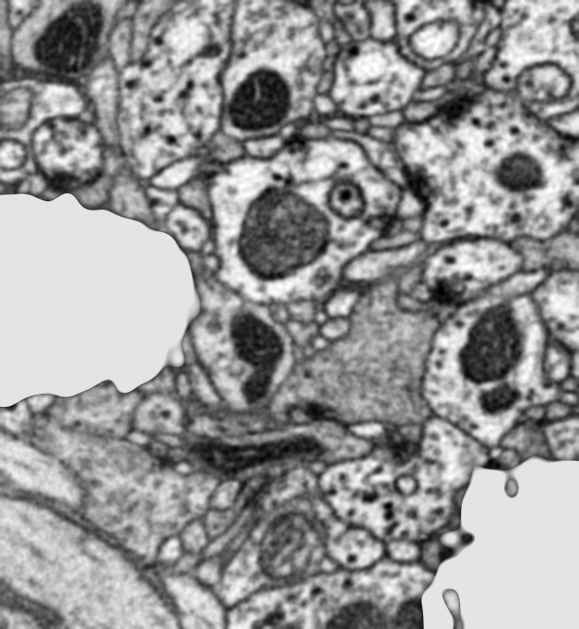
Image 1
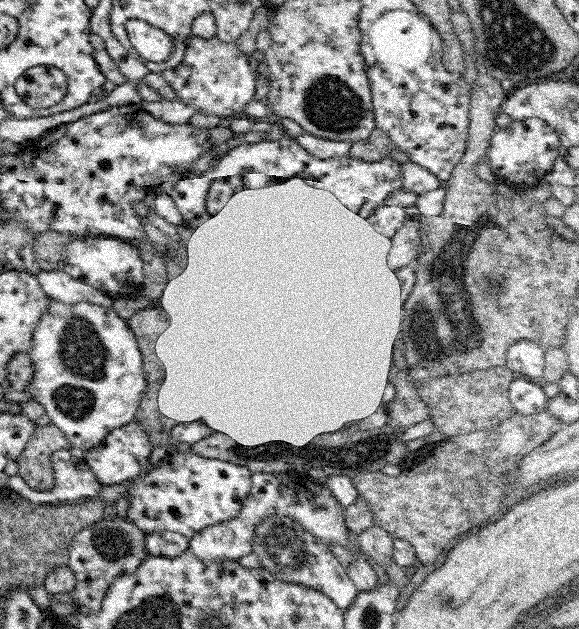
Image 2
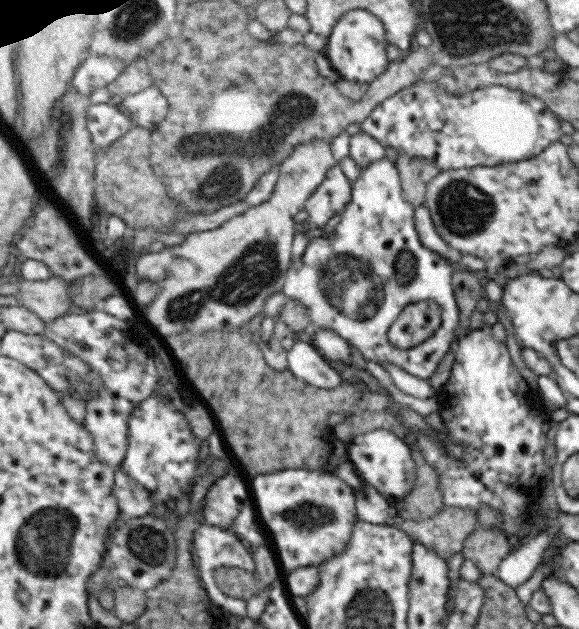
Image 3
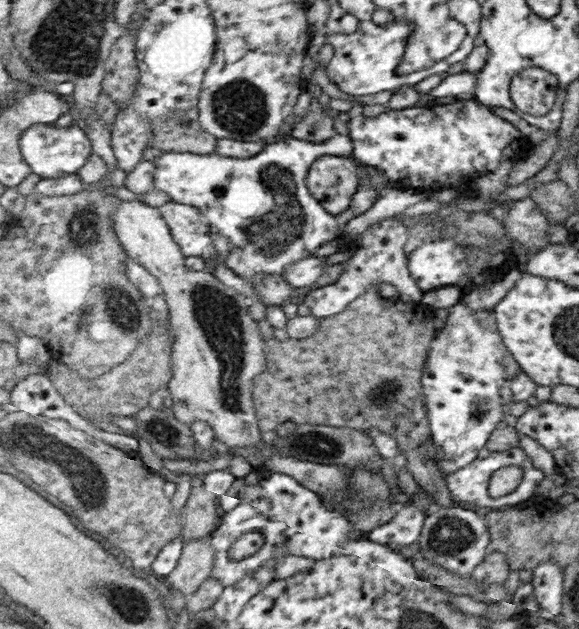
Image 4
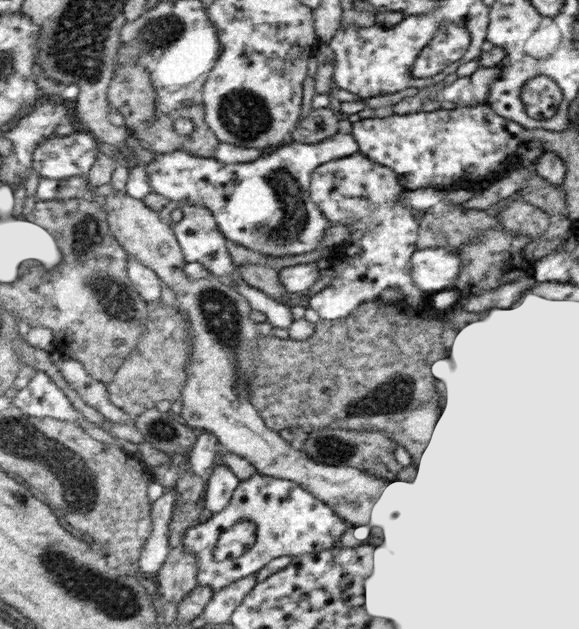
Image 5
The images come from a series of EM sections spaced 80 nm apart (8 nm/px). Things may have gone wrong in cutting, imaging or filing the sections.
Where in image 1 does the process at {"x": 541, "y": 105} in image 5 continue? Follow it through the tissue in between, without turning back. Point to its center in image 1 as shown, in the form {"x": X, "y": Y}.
{"x": 488, "y": 168}

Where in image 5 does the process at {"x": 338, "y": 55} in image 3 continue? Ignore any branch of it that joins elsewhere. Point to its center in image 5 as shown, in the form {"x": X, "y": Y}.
{"x": 58, "y": 158}

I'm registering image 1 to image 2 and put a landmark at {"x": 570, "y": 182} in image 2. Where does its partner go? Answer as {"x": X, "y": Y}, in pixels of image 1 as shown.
{"x": 17, "y": 181}

